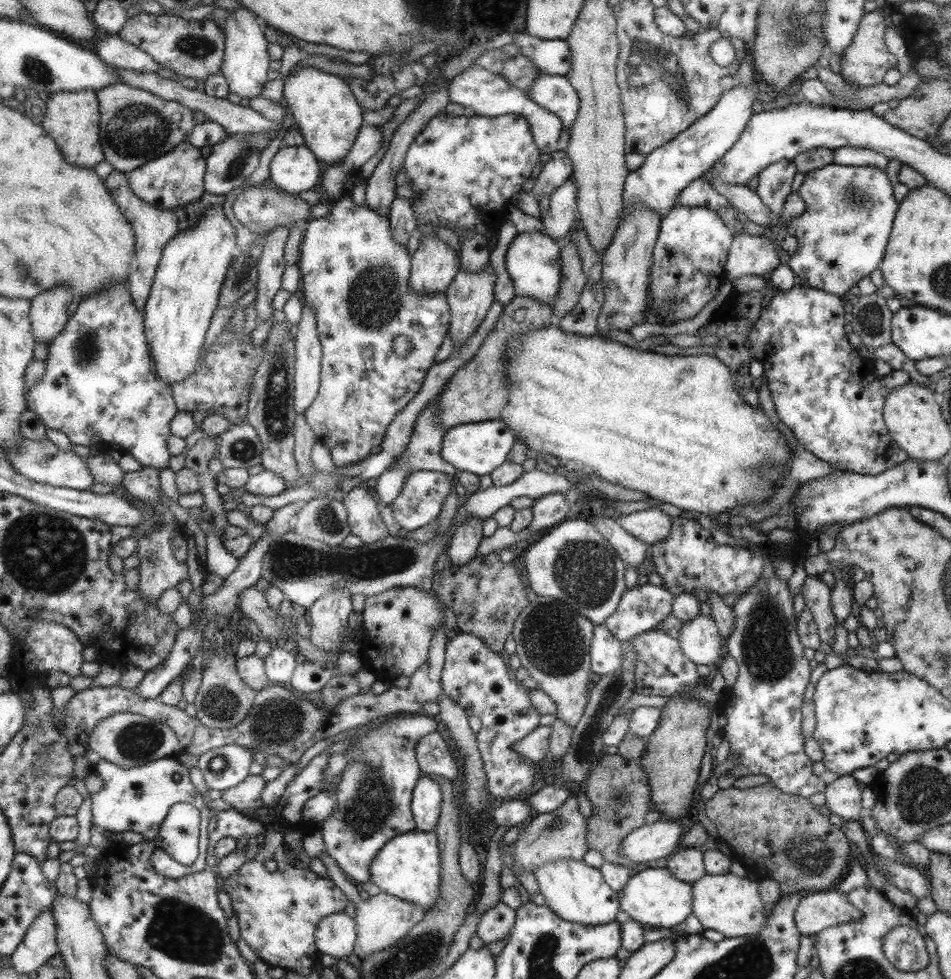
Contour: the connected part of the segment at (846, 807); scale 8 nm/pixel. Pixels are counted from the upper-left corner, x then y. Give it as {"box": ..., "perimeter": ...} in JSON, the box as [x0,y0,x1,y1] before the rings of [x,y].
{"box":[824,775,861,821],"perimeter":[[[851,775],[839,776],[824,788],[825,806],[844,821],[857,821],[861,812],[859,788]]]}

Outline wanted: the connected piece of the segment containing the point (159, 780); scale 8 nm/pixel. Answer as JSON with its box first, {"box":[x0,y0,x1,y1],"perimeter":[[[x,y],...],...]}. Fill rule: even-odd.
{"box":[91,757,211,879],"perimeter":[[[175,757],[158,758],[151,762],[138,764],[131,768],[123,768],[119,764],[101,759],[95,764],[94,772],[103,780],[103,787],[100,791],[91,794],[92,822],[106,832],[137,832],[143,836],[145,841],[153,841],[161,822],[165,818],[169,807],[176,802],[192,804],[199,811],[198,824],[198,853],[194,861],[187,866],[175,862],[162,848],[152,849],[150,863],[161,876],[170,879],[178,879],[182,876],[199,872],[205,868],[205,842],[207,842],[207,820],[211,812],[203,806],[203,798],[195,792],[195,788],[189,782],[189,771],[183,768]]]}

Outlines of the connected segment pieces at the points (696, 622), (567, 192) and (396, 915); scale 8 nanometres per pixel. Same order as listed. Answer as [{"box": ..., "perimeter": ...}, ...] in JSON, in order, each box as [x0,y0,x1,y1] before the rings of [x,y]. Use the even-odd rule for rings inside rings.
[{"box":[675,613,722,666],"perimeter":[[[697,613],[683,622],[675,638],[684,655],[695,664],[715,666],[722,657],[719,651],[721,635],[711,616]]]},{"box":[540,177,578,246],"perimeter":[[[573,177],[563,181],[550,195],[548,209],[540,218],[545,234],[563,246],[563,237],[571,229],[577,219],[578,186]]]},{"box":[319,849,425,961],"perimeter":[[[324,849],[320,850],[319,859],[326,868],[328,878],[344,892],[344,895],[353,902],[355,907],[354,919],[356,920],[357,941],[353,954],[358,960],[362,961],[363,958],[367,958],[375,952],[383,951],[385,948],[397,944],[397,940],[404,939],[408,932],[424,918],[425,912],[421,907],[385,893],[380,892],[367,899],[359,897],[357,895],[359,886],[345,879],[345,876],[342,875],[343,871]]]}]

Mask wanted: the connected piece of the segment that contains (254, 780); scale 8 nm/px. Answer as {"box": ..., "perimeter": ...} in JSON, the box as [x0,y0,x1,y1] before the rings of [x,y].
{"box":[220,775,265,814],"perimeter":[[[247,775],[239,784],[222,791],[220,802],[225,801],[235,811],[245,814],[261,805],[259,794],[265,786],[261,775]]]}

